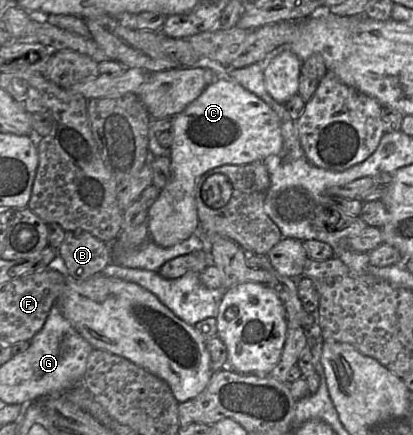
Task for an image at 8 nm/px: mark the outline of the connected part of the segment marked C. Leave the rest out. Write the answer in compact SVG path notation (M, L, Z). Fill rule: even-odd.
M228 77L214 80L197 99L173 117L174 124L169 130L173 137L169 157L171 177L149 208L147 219L149 239L165 248L198 232L196 186L202 175L223 165L264 161L283 147L277 113L263 99Z

